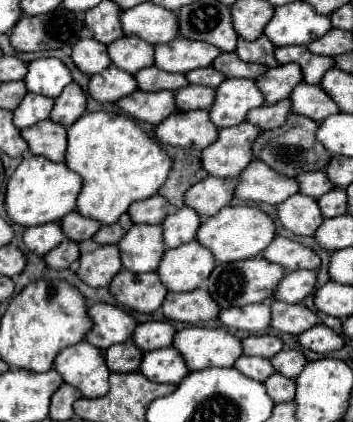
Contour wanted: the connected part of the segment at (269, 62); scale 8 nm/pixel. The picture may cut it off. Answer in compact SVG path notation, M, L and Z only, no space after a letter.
M258 37L256 41L246 41L246 39L238 39L238 47L236 47L236 55L242 61L250 61L250 63L260 63L266 67L276 67L278 61L274 57L274 45L268 41L268 37Z

